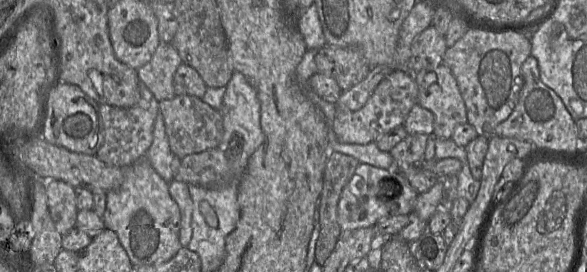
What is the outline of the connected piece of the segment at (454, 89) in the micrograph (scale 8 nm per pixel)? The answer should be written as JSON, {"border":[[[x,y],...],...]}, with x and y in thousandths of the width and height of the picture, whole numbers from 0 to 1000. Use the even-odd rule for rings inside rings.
{"border":[[[751,235],[702,283],[712,313],[712,382],[739,419],[738,500],[768,511],[775,471],[796,452],[796,401],[770,261]]]}

